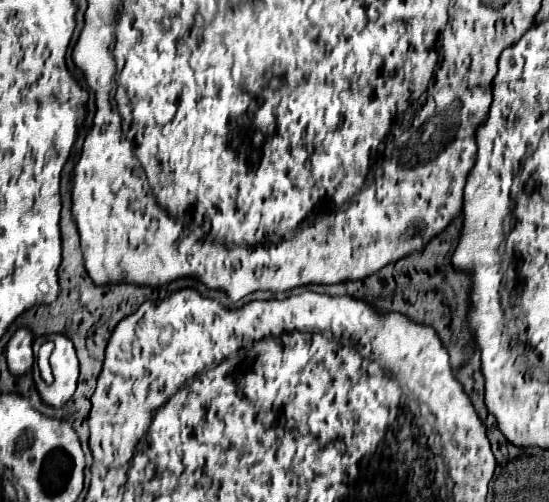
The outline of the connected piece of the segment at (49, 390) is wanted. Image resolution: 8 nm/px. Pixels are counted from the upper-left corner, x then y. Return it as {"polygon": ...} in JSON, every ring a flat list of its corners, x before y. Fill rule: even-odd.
{"polygon":[[55,334,51,336,51,340,55,342,55,350,51,354,51,368,55,382,45,384,41,380,37,364,33,365,32,376,41,400,53,408,59,408,75,394,79,378,79,362,75,346,73,342,69,342,69,338,63,338,63,334]]}

